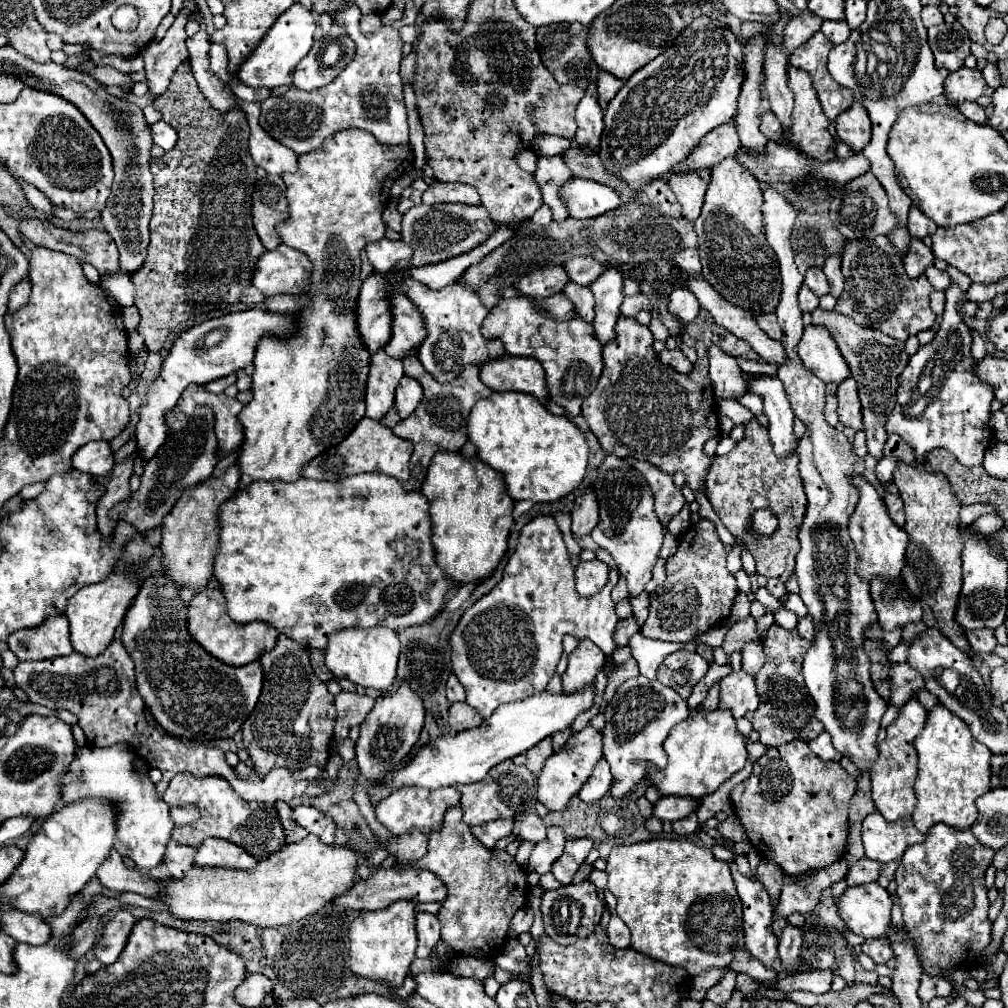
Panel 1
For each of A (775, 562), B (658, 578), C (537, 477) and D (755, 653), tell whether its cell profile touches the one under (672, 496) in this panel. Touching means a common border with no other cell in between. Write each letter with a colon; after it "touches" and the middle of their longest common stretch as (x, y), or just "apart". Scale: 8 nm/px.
A: apart
B: apart
C: apart
D: apart

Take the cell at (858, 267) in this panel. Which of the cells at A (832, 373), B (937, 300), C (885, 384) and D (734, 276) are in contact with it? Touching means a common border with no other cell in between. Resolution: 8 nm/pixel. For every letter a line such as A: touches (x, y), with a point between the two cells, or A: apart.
A: apart
B: touches (930, 307)
C: touches (868, 327)
D: apart

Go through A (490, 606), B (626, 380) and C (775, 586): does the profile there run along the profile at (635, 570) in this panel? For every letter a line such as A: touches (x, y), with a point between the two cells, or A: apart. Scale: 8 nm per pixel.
A: touches (615, 611)
B: touches (616, 455)
C: apart

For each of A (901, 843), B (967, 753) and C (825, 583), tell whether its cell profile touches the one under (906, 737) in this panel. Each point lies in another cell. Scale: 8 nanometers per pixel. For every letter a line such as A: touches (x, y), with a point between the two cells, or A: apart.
A: touches (891, 820)
B: touches (917, 763)
C: touches (876, 758)

